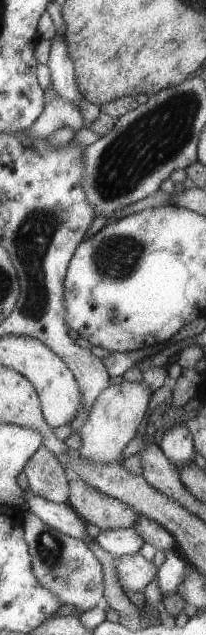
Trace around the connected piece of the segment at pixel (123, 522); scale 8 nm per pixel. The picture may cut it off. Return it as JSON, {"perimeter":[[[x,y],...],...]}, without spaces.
{"perimeter":[[[70,476],[68,480],[66,502],[85,525],[97,525],[101,530],[131,528],[138,520],[136,511],[130,505],[92,488],[76,476]]]}

